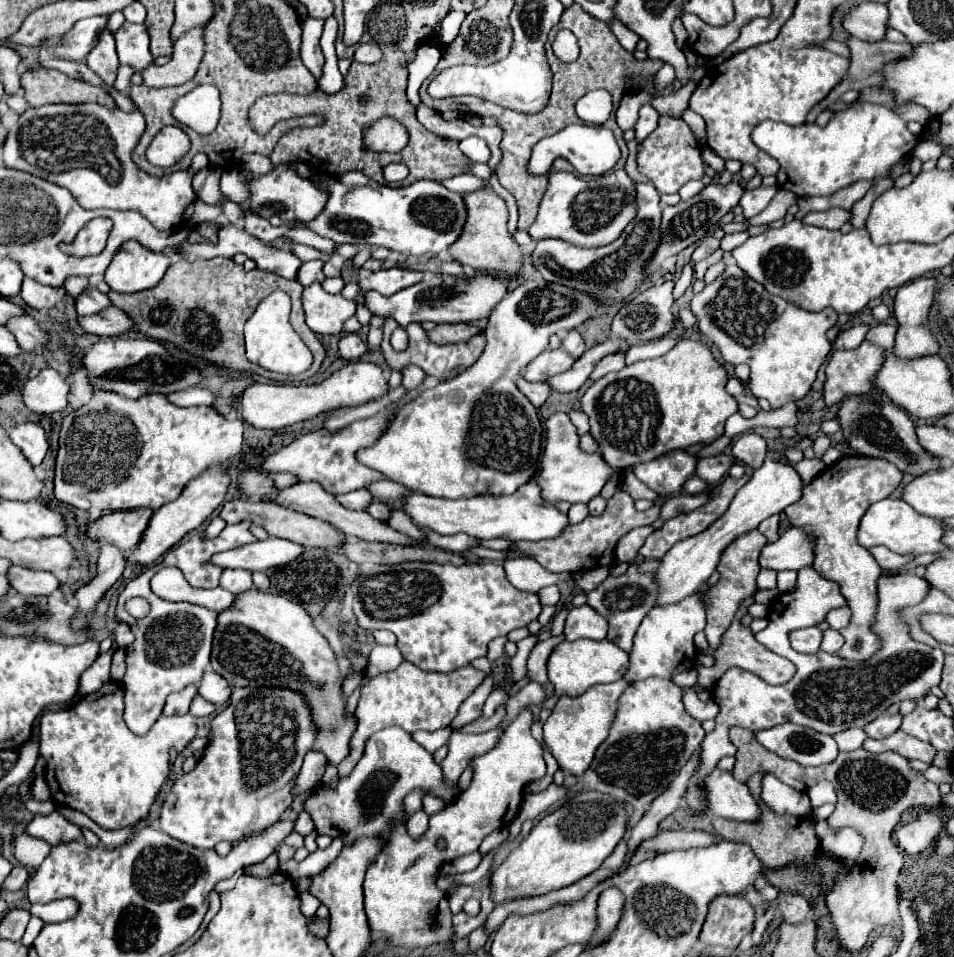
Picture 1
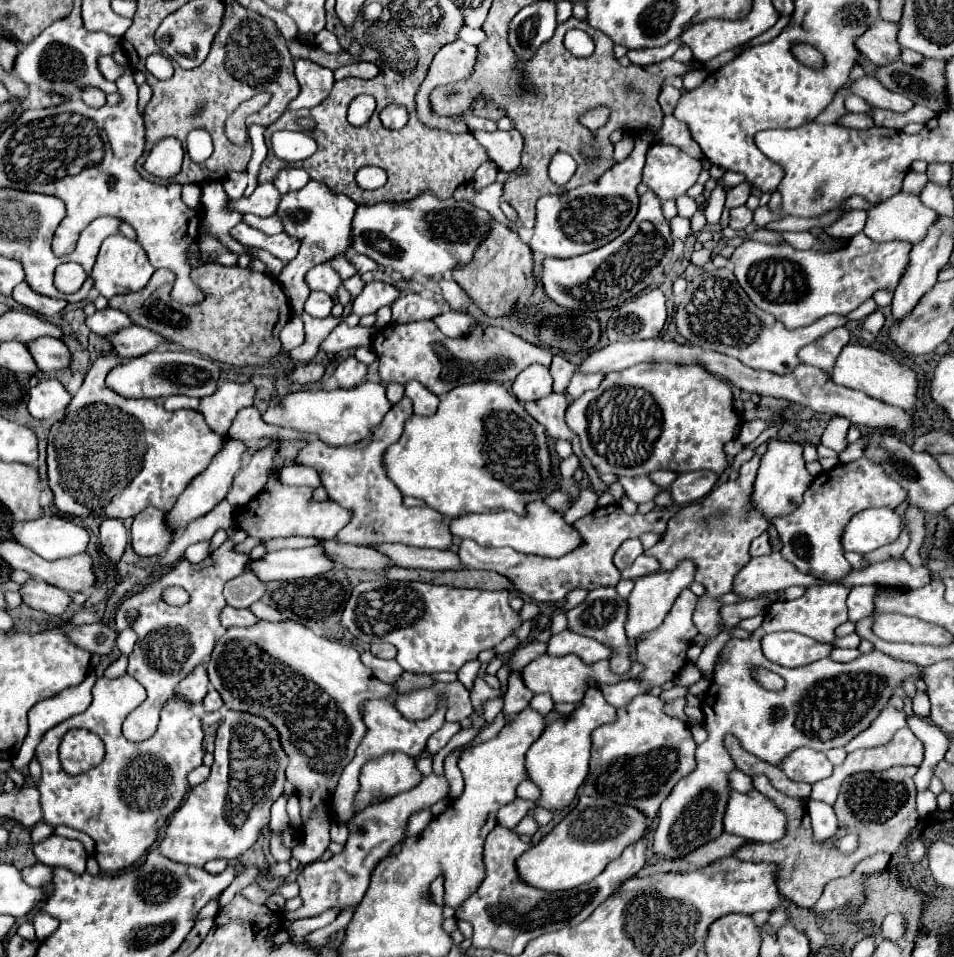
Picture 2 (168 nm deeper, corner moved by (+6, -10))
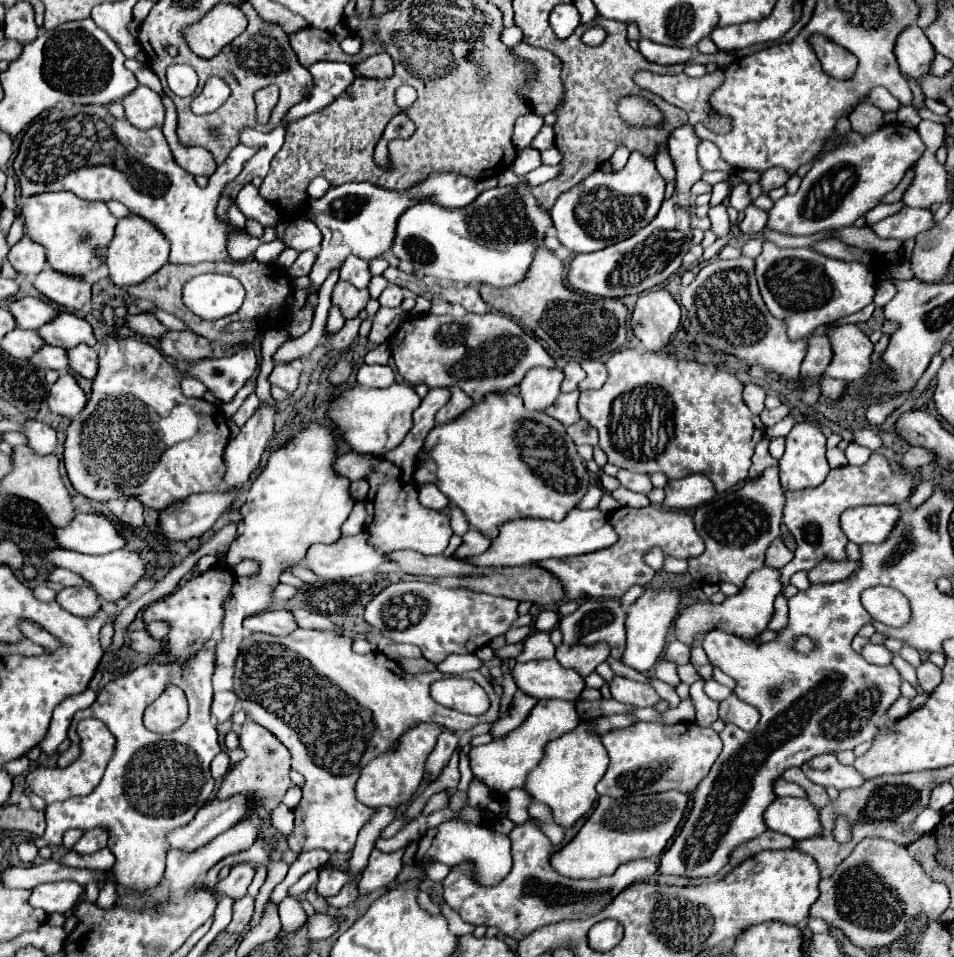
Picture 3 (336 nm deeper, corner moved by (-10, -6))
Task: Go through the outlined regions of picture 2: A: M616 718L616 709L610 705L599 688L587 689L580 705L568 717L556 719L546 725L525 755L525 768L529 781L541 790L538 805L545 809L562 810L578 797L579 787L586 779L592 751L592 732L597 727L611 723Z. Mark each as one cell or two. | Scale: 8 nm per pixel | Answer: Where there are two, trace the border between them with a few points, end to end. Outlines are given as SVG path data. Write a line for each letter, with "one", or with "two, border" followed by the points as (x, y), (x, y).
A: one

